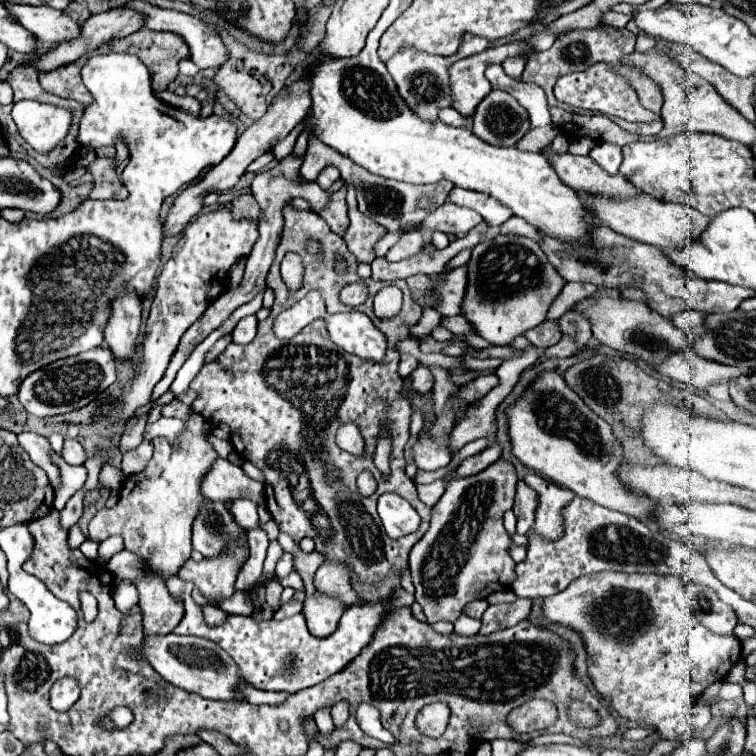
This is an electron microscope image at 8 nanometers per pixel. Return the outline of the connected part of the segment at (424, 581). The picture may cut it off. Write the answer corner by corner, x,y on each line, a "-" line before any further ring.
499,459
495,461
491,467
487,467
485,471
481,471
479,475
469,475
469,477
459,477
457,473
453,473
449,479
447,479
447,489
443,493
443,497
437,501
437,505
433,507
433,513
431,513
431,527
429,531
423,535
421,541
417,541
409,553
409,569
411,569
411,577
413,577
413,585
415,585
415,601
421,605
423,613
427,615
427,621
429,623
435,623
435,621
449,621
449,623
455,623
455,619
459,619
459,615
463,615
463,607
471,601
477,601
477,599
485,599
487,595
495,593
495,591
505,591
509,587
513,587
515,583
515,561
511,559
509,555
509,545
511,545
511,537
507,535
505,527
503,527
503,513
507,509
513,507
513,497
515,497
515,485
517,485
517,477
515,477
515,469
511,463

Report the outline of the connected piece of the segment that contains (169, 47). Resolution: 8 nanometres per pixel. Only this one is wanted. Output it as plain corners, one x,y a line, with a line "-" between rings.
139,29
123,39
113,39
109,43
105,43
99,51
95,53
113,53
113,51
119,51
119,53
131,53
135,57
139,57
145,67
149,67
149,73
151,73
151,79
153,79
153,91
155,93
161,93
169,87
171,81
175,81
177,73
179,73
179,59
187,57
189,55
189,49
185,45
185,41
175,35
175,33
157,33
157,31
149,31
149,29

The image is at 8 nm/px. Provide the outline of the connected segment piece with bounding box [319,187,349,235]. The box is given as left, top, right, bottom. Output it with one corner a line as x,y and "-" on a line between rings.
341,187
339,191
335,191
331,195
331,205
327,209
319,211
319,215
327,221
327,225
331,227
331,231
335,231
337,235
345,235
345,231
349,227
345,195
347,195
347,187

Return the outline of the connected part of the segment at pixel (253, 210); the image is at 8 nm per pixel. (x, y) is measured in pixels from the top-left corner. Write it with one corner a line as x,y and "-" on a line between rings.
243,193
239,197
235,197
231,201
231,207
229,207
231,215
235,215
235,219
243,217
243,219
253,219
257,221
259,219
259,203
255,203
255,197
251,193

